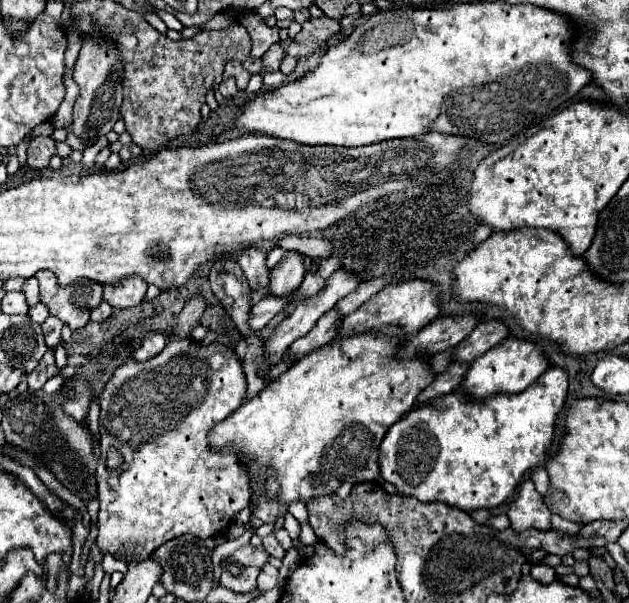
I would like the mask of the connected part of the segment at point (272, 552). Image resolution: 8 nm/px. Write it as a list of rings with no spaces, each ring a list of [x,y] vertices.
[[[273,534],[262,538],[264,549],[269,553],[270,556],[283,559],[286,551],[282,548],[278,540]]]

